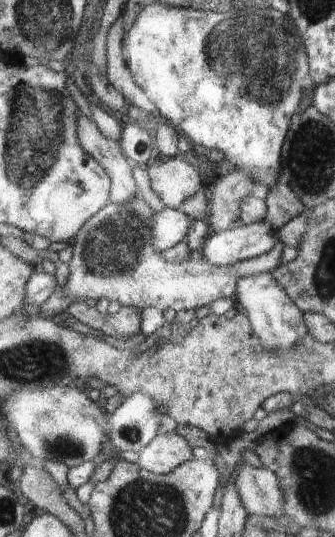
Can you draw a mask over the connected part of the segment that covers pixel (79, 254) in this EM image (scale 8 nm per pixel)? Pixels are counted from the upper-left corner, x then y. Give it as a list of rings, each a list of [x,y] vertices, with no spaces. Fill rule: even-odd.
[[[137,193],[127,203],[107,202],[76,233],[73,257],[68,263],[67,283],[57,287],[39,306],[43,317],[61,314],[71,301],[105,298],[121,306],[157,308],[159,311],[171,308],[175,311],[189,311],[205,307],[217,299],[234,298],[239,279],[243,275],[257,275],[273,271],[281,263],[283,243],[277,243],[269,253],[261,257],[240,261],[230,266],[217,266],[209,261],[191,260],[185,263],[165,261],[161,251],[153,249],[151,243],[151,217],[155,211]]]

